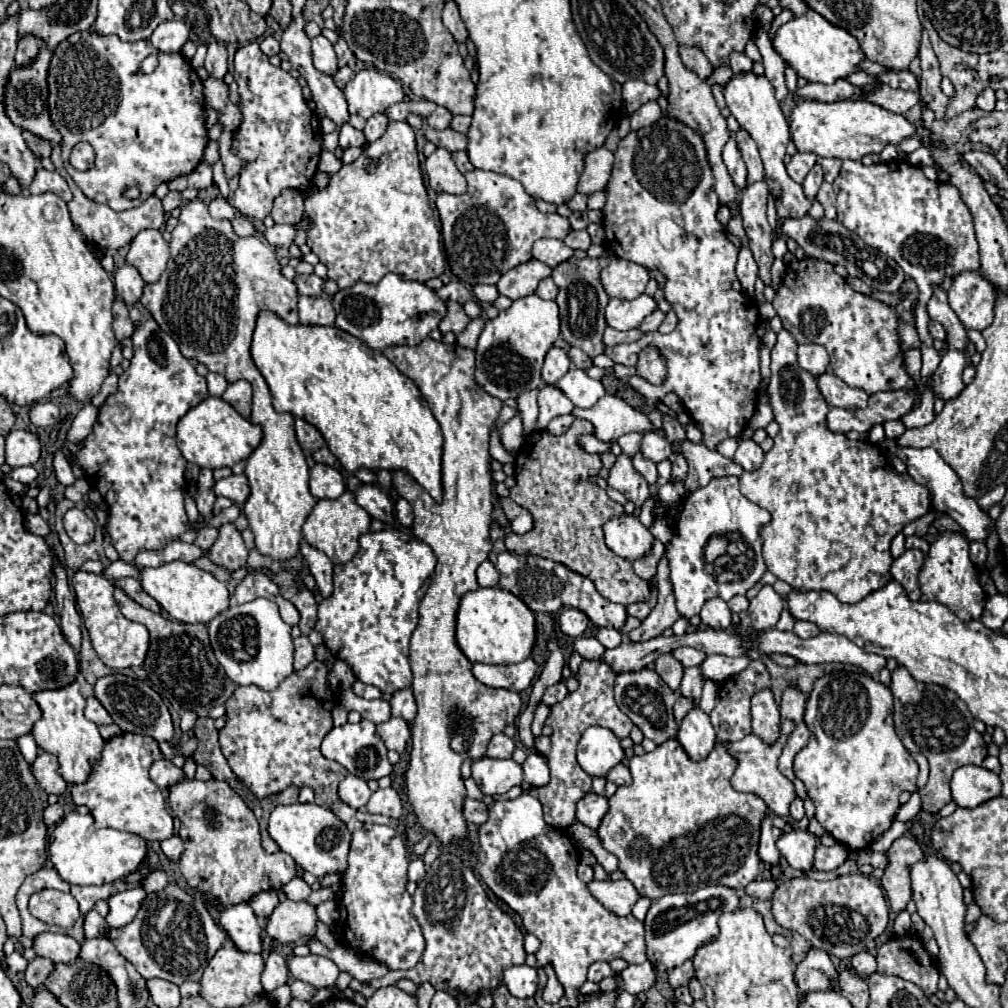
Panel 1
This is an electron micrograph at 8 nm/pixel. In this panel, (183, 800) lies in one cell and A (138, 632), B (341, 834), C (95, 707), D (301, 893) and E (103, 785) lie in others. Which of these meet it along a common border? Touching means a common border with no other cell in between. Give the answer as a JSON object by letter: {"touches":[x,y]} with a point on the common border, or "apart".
{"A":"apart","B":{"touches":[290,857]},"C":"apart","D":{"touches":[288,882]},"E":{"touches":[166,802]}}

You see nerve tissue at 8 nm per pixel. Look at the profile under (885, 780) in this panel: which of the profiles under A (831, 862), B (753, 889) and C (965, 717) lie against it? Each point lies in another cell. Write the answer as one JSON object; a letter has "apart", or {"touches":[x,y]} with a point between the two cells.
{"A":{"touches":[844,847]},"B":"apart","C":{"touches":[893,720]}}

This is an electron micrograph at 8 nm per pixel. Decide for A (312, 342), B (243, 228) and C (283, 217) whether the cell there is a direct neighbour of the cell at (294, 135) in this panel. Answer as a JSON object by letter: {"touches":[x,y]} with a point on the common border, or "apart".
{"A":"apart","B":{"touches":[248,217]},"C":{"touches":[280,193]}}

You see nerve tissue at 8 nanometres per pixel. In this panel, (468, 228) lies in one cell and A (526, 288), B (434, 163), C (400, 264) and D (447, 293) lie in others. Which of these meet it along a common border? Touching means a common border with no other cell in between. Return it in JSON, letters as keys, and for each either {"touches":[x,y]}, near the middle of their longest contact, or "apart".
{"A":{"touches":[512,268]},"B":{"touches":[455,193]},"C":{"touches":[443,246]},"D":{"touches":[463,282]}}

